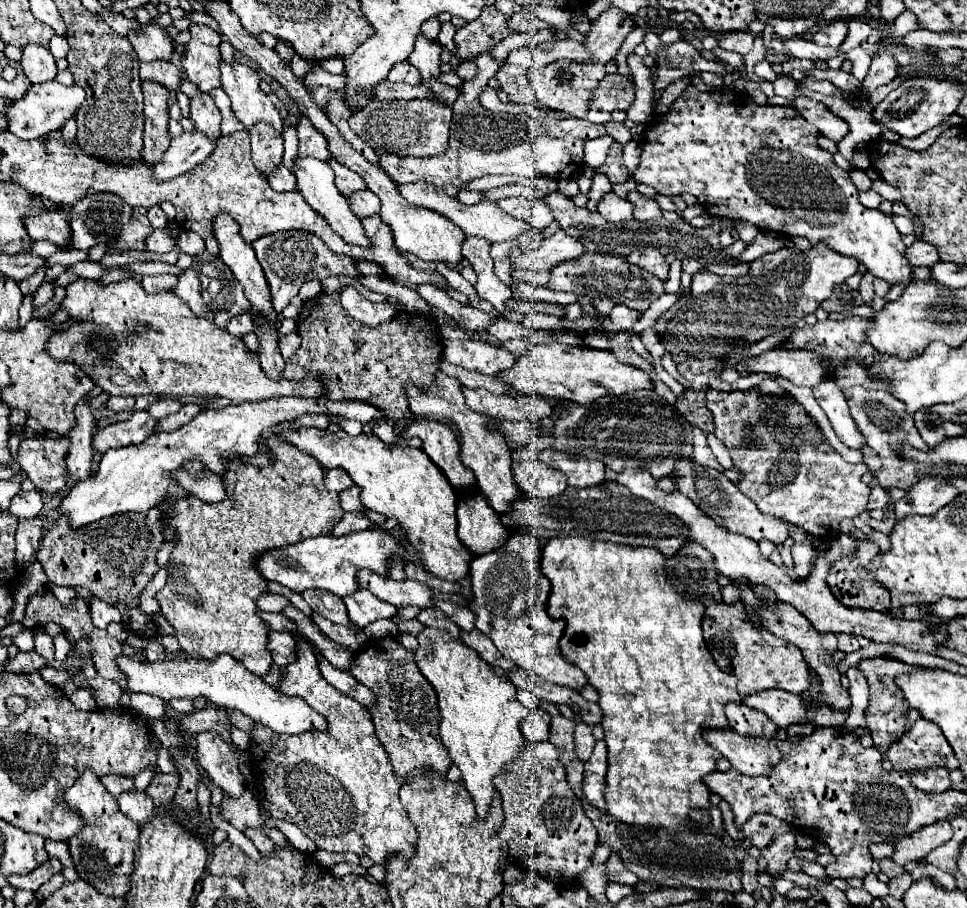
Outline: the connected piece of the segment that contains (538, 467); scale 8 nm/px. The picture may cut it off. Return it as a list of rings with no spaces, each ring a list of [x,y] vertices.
[[[536,456],[514,464],[514,480],[522,492],[534,498],[552,498],[566,490],[566,474],[554,468],[546,468]]]

